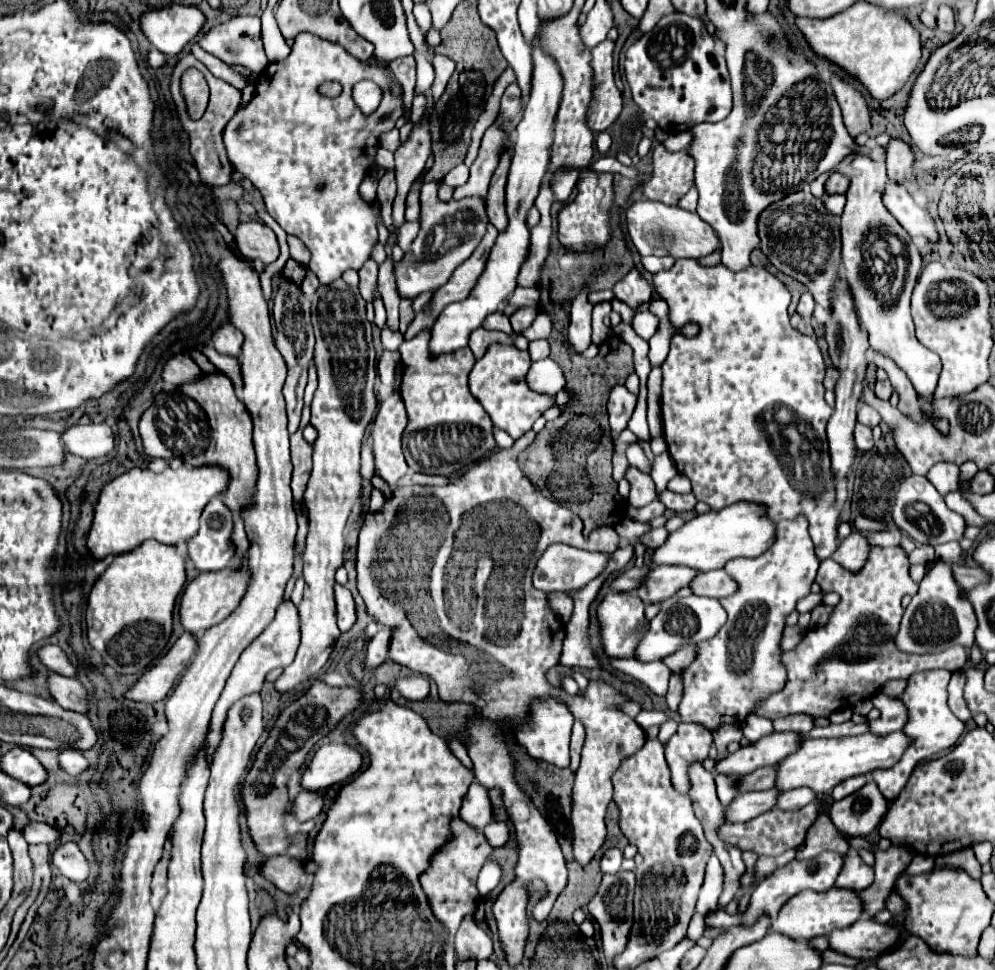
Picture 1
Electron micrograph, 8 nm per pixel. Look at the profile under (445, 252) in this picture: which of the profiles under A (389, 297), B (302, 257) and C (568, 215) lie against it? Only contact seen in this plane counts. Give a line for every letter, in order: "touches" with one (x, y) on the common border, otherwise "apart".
A: touches (395, 281)
B: apart
C: apart

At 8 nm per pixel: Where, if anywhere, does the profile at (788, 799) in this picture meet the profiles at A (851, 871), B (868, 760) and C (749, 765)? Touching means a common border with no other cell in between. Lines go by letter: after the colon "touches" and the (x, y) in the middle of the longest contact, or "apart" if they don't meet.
A: apart
B: touches (802, 786)
C: apart

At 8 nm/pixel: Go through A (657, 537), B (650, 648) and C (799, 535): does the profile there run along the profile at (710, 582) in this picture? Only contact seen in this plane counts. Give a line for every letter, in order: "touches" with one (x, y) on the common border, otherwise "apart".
A: apart
B: touches (706, 596)
C: touches (731, 578)

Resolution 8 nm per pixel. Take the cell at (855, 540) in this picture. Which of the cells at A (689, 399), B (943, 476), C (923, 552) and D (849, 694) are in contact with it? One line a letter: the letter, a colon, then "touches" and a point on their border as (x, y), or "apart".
A: touches (835, 549)
B: apart
C: apart
D: touches (847, 569)

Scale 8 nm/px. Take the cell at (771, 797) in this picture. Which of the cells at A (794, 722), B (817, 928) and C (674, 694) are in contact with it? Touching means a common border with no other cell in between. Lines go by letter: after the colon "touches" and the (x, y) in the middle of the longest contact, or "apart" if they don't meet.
A: apart
B: apart
C: apart

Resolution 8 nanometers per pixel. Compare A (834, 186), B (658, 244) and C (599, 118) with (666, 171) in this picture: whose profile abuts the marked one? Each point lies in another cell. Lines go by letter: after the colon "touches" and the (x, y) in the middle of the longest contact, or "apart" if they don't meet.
A: apart
B: touches (661, 202)
C: apart

